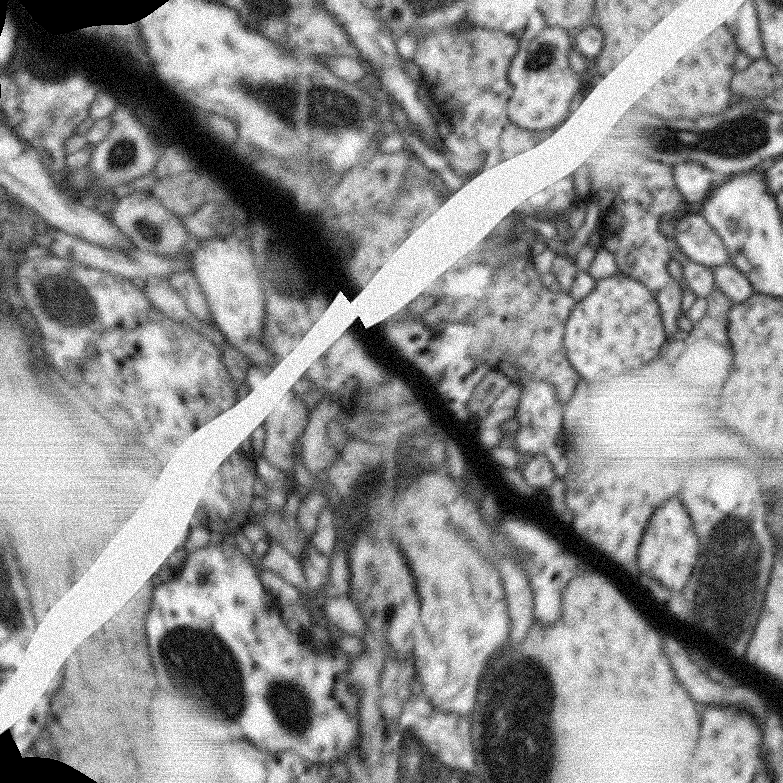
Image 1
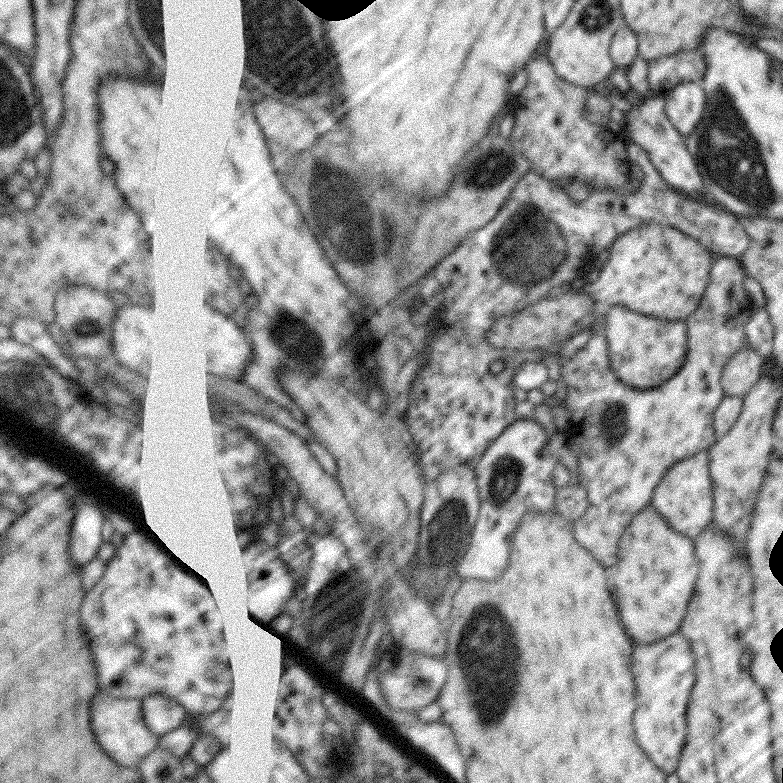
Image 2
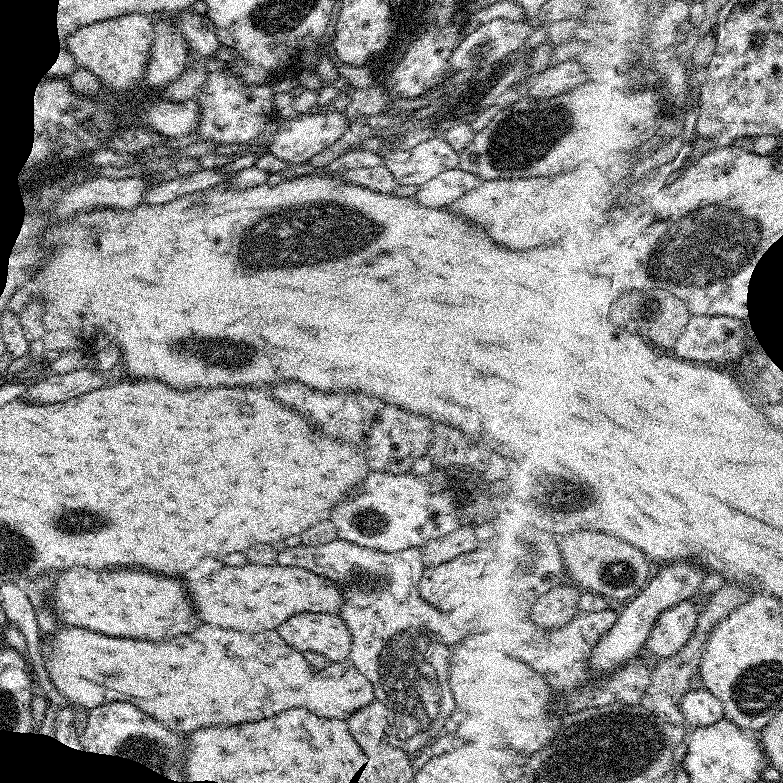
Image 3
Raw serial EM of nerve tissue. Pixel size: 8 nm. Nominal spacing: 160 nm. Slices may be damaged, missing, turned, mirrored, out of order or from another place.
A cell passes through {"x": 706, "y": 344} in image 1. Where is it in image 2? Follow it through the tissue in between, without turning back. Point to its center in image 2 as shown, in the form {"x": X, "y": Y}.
{"x": 743, "y": 371}

